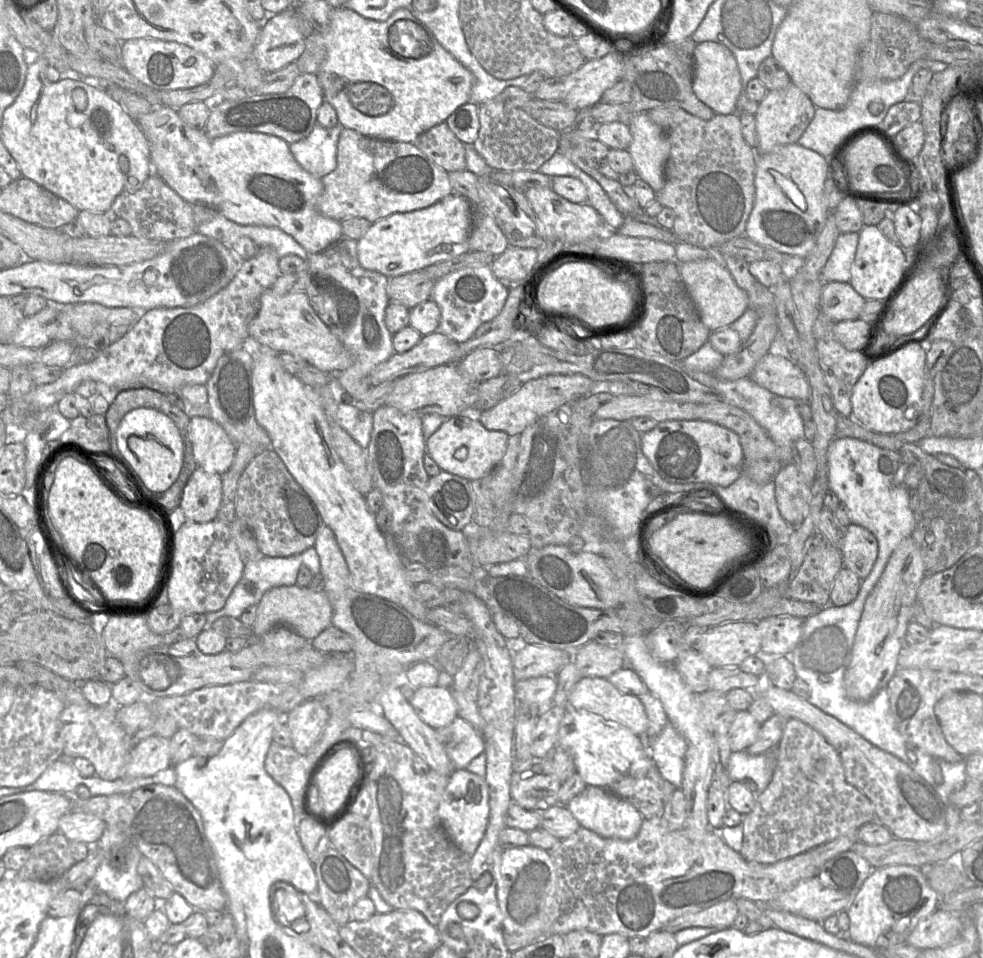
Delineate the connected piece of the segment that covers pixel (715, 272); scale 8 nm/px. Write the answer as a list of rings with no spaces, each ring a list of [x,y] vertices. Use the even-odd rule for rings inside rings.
[[[713,259],[679,263],[679,271],[702,322],[713,332],[731,326],[748,309],[748,295],[733,279],[729,270]]]

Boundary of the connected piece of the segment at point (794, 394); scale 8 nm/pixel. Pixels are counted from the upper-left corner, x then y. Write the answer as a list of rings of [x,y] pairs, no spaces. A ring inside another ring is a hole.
[[[766,354],[755,366],[750,378],[777,395],[798,401],[810,400],[810,385],[806,375],[789,358]]]

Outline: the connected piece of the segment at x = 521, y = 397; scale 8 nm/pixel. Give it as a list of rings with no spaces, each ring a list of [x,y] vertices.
[[[551,374],[523,383],[515,393],[476,415],[488,430],[503,431],[508,436],[521,435],[528,426],[560,406],[598,391],[601,391],[600,386],[582,374]]]

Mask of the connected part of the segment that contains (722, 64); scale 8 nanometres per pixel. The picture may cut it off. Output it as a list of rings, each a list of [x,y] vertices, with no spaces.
[[[714,41],[696,44],[692,88],[698,99],[716,114],[728,115],[736,112],[741,92],[741,76],[737,61],[727,47]]]

